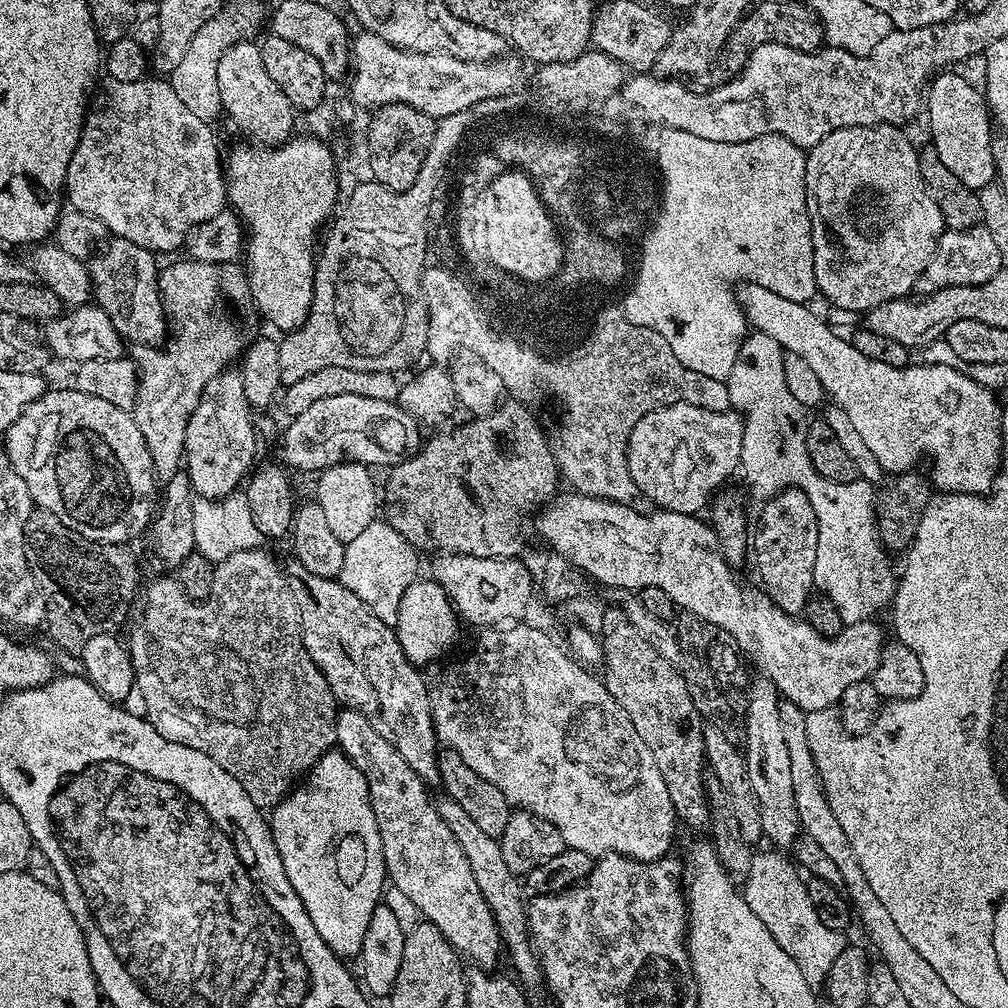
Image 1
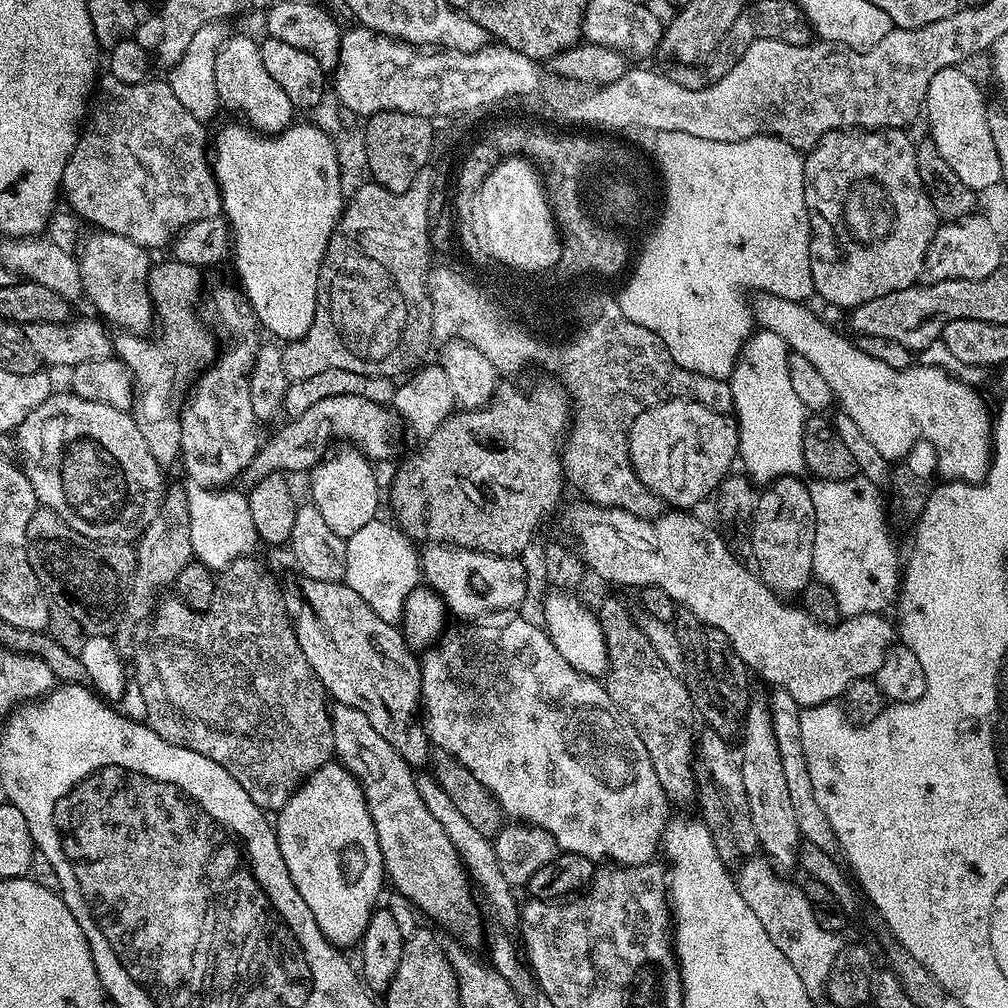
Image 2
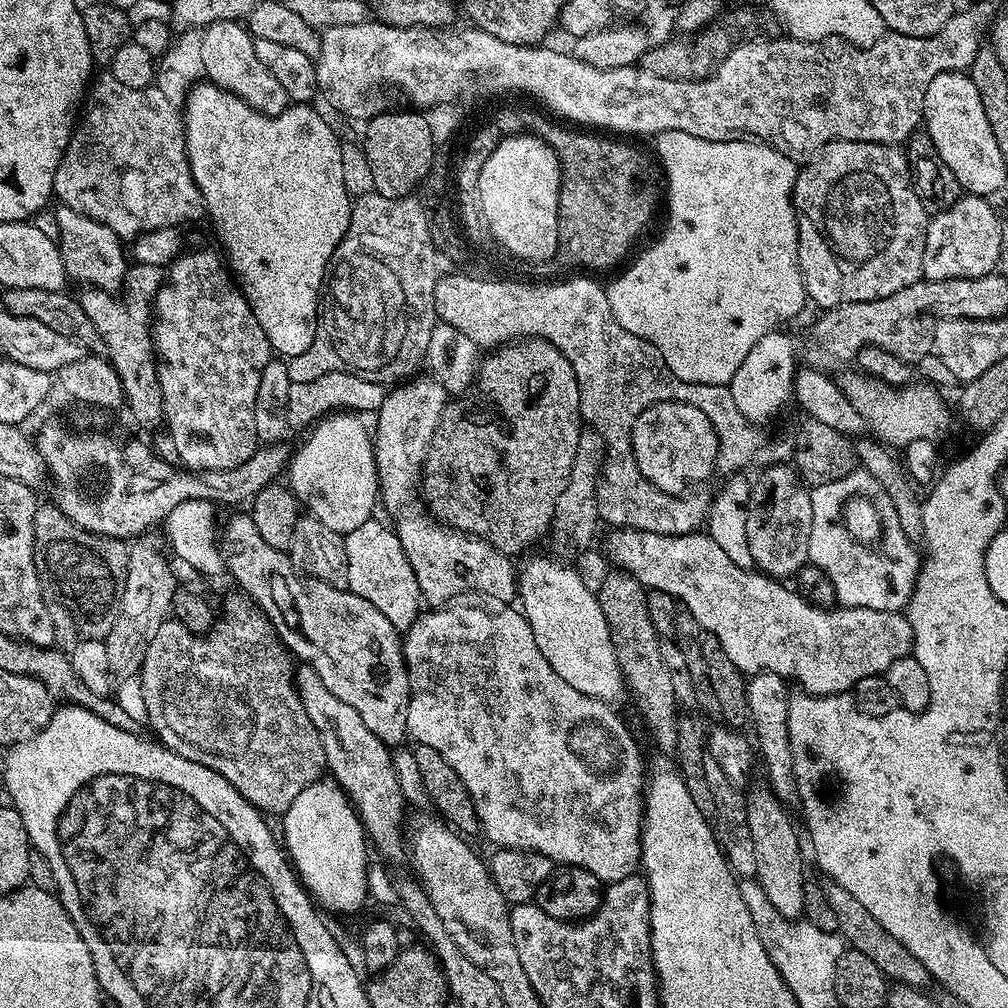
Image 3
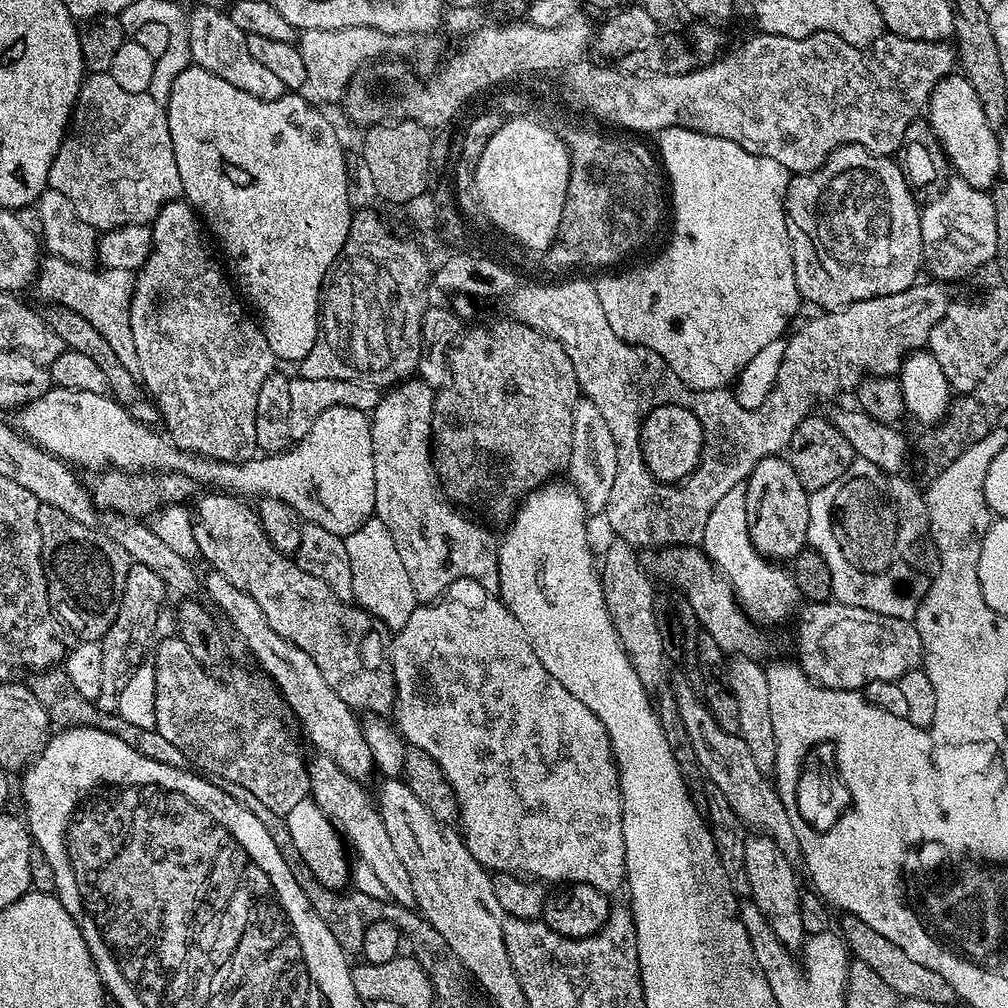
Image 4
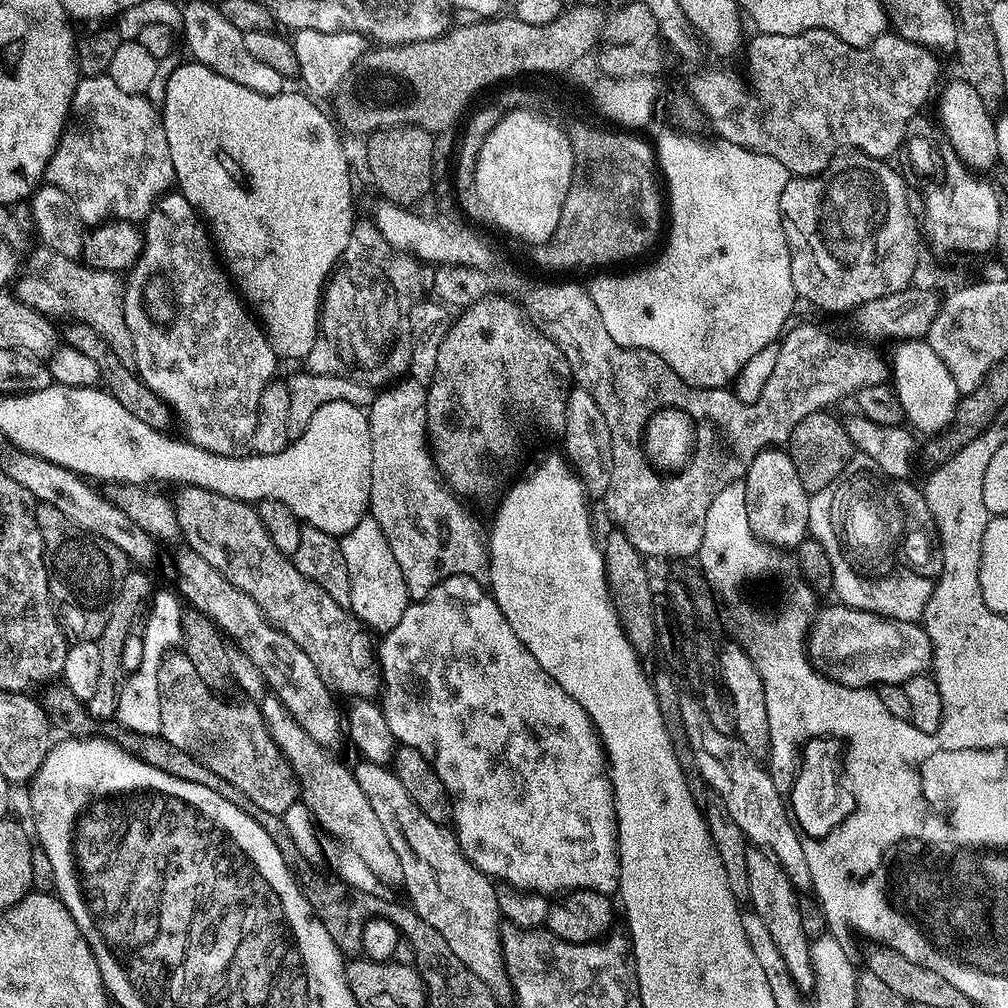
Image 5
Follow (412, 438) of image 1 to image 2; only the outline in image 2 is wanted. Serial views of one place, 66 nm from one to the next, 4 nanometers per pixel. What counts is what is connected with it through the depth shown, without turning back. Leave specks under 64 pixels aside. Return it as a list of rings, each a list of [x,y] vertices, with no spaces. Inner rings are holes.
[[[342,395],[338,398],[322,398],[315,406],[310,406],[306,414],[289,419],[279,425],[280,432],[265,439],[260,449],[250,458],[246,470],[238,477],[239,483],[244,483],[245,489],[252,489],[255,484],[270,474],[293,474],[292,472],[307,473],[318,464],[325,455],[328,443],[334,436],[345,436],[345,441],[353,442],[369,460],[379,462],[388,460],[396,452],[396,424],[393,413],[383,404],[375,404],[354,395]]]

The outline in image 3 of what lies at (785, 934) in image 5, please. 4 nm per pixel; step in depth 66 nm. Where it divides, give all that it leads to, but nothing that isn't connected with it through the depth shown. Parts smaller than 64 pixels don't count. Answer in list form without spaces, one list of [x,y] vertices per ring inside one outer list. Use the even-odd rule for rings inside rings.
[[[771,787],[756,788],[746,796],[748,825],[754,846],[755,883],[766,890],[766,898],[780,916],[795,920],[804,916],[804,860],[800,857],[800,836],[788,817],[785,801],[779,800]]]

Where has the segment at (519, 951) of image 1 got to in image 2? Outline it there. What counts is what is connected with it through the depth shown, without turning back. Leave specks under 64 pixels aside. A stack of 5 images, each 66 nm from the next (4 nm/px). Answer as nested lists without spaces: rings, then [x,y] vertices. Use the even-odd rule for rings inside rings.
[[[420,771],[415,773],[416,785],[422,802],[426,802],[426,810],[430,810],[430,814],[434,814],[434,818],[438,818],[442,830],[446,830],[446,838],[450,838],[450,842],[456,847],[456,853],[463,861],[467,873],[480,883],[481,890],[484,891],[489,902],[492,903],[501,922],[512,924],[512,926],[519,925],[520,908],[518,907],[518,900],[516,904],[516,896],[512,893],[515,892],[513,885],[508,884],[506,878],[502,878],[502,866],[498,866],[495,843],[489,837],[478,834],[478,830],[474,830],[474,826],[470,826],[470,821],[458,811],[458,806],[454,806],[454,802],[450,802],[446,790],[442,790],[442,786],[438,786],[438,782],[432,777],[431,771]]]

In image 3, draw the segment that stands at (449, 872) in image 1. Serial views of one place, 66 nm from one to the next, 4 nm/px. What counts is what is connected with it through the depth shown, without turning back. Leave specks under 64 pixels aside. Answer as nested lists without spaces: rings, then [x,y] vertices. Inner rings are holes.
[[[304,666],[295,673],[296,688],[300,691],[302,706],[313,726],[322,738],[326,750],[327,771],[331,779],[347,792],[351,803],[360,814],[365,831],[373,845],[378,844],[381,852],[396,860],[406,852],[406,836],[400,833],[400,823],[404,820],[406,801],[404,792],[398,782],[398,774],[394,774],[392,752],[389,745],[383,744],[362,722],[358,710],[354,706],[346,706],[342,698],[334,698],[326,686],[322,686],[322,678],[311,666]]]

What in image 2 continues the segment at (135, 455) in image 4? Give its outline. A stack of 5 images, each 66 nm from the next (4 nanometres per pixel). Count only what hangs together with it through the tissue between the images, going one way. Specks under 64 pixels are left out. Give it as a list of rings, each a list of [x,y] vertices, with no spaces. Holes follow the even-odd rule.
[[[344,446],[341,452],[325,455],[314,468],[311,469],[312,496],[310,502],[321,512],[322,518],[330,525],[334,534],[342,537],[353,536],[357,530],[362,530],[366,522],[377,519],[382,504],[380,484],[376,481],[373,461],[369,460],[359,448]]]

